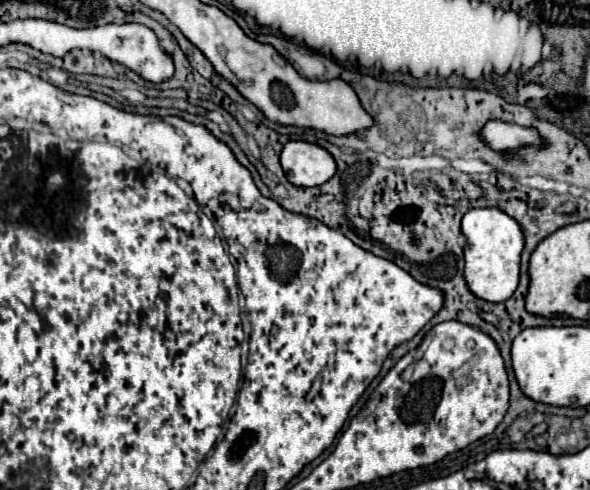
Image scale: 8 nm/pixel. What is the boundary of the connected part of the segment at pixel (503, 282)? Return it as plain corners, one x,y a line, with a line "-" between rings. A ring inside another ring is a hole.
469,209
461,219
461,233
467,243
463,247
465,269
463,277
475,297
491,303
501,303
513,295
519,283
519,255
523,251
523,233
515,219
501,209

